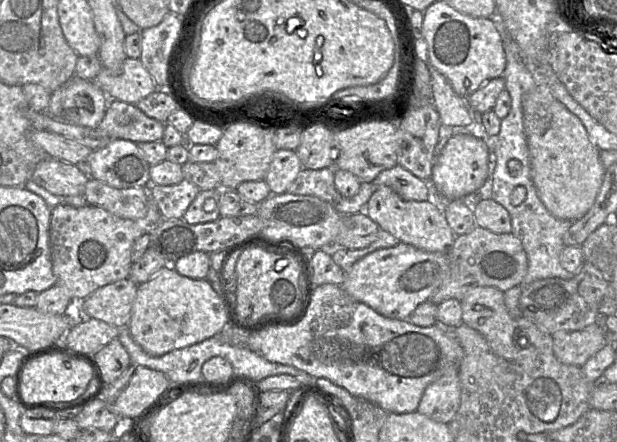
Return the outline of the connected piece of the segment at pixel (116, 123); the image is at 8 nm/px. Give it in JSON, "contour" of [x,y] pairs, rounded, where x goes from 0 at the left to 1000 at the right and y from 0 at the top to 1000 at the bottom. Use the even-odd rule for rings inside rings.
{"contour":[[[178,224],[169,265],[156,292],[180,314],[219,324],[261,319],[267,281],[240,265],[219,235]]]}

